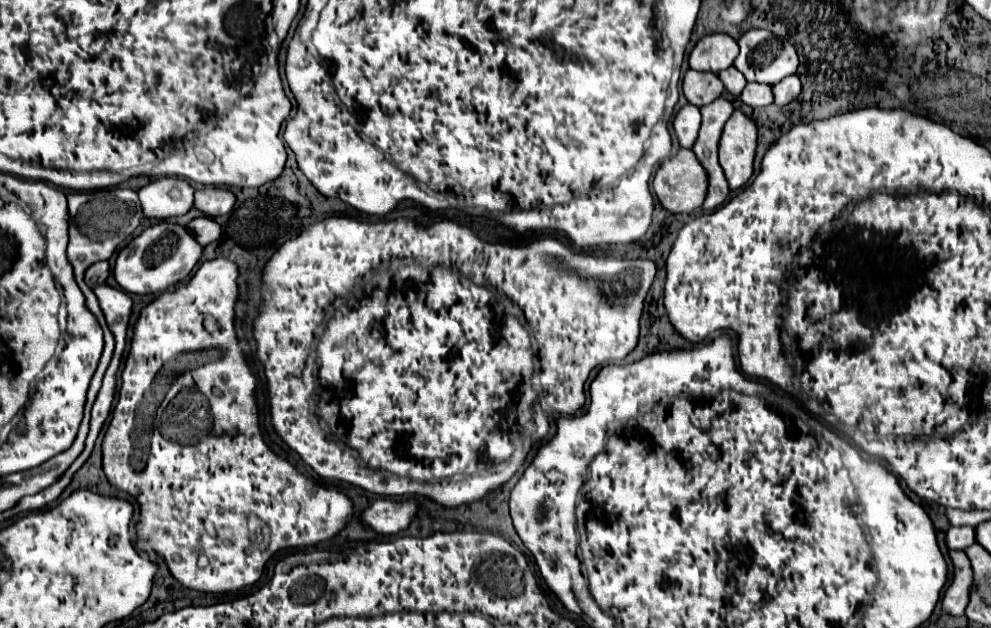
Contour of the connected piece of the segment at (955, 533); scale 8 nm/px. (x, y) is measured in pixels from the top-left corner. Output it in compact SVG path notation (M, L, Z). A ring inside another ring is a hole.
M960 526L946 530L946 546L948 550L964 550L974 542L974 528Z

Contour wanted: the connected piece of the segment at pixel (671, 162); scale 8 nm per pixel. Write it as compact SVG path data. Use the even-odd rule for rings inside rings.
M680 148L678 154L666 158L654 174L652 190L660 204L672 212L694 212L706 196L706 174L692 150Z

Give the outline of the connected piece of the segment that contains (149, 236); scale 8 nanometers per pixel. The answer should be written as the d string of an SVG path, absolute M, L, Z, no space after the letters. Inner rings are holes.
M162 222L146 228L118 252L114 278L128 294L158 294L188 278L200 256L202 246L196 244L194 236L184 226Z

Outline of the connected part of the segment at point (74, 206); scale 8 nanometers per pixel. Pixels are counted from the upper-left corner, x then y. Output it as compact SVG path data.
M104 188L104 190L96 190L96 192L68 192L68 260L74 268L74 276L76 282L86 298L86 308L100 308L98 300L92 292L92 288L88 288L84 284L84 272L90 264L100 262L100 260L108 260L114 250L136 230L136 226L142 220L142 208L140 208L140 200L136 196L134 190L130 188Z

